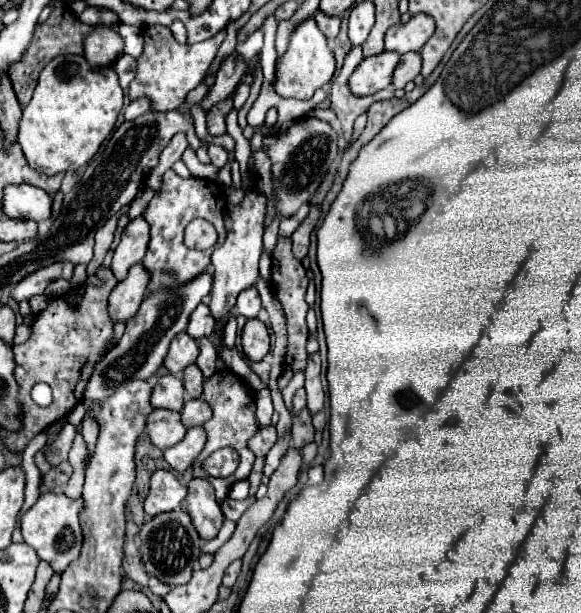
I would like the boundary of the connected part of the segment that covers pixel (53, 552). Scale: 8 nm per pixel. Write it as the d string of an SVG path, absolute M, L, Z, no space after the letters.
M44 492L36 500L36 504L22 514L20 528L24 542L30 544L36 550L36 554L54 568L54 572L64 570L80 554L82 546L82 530L78 522L80 510L82 510L82 500L70 500L66 494Z

